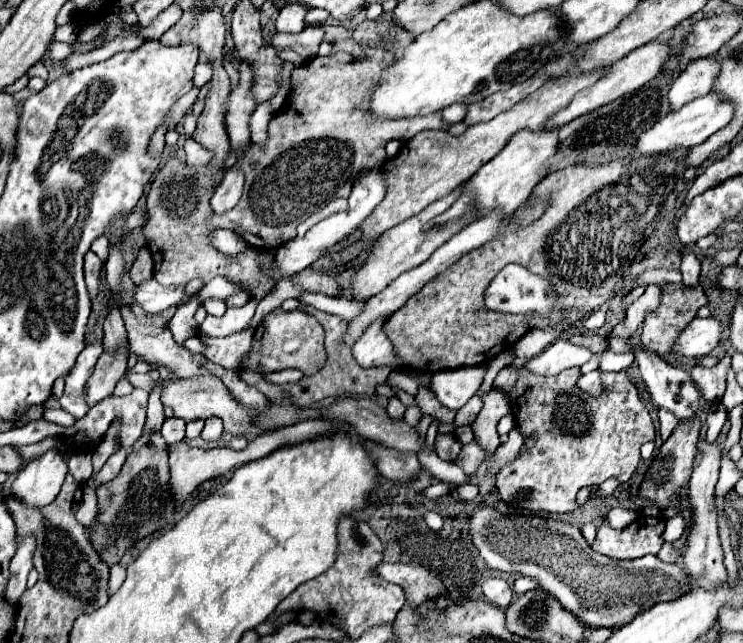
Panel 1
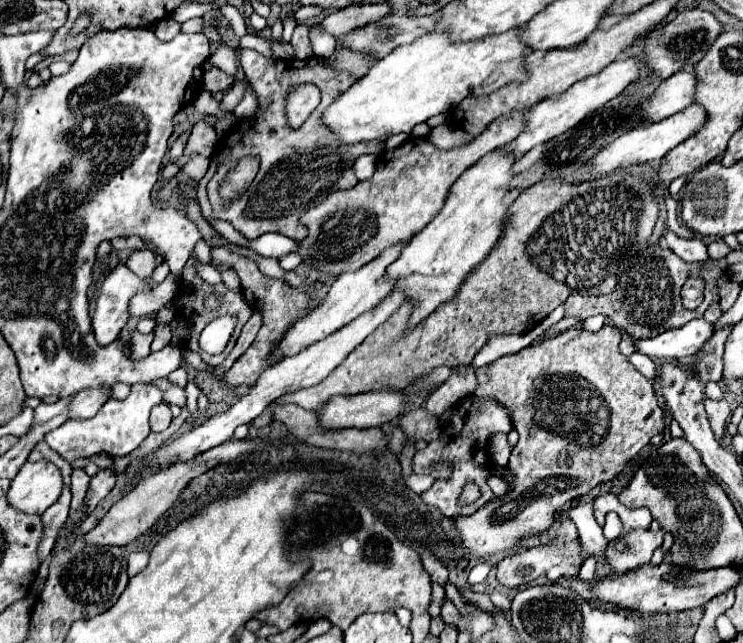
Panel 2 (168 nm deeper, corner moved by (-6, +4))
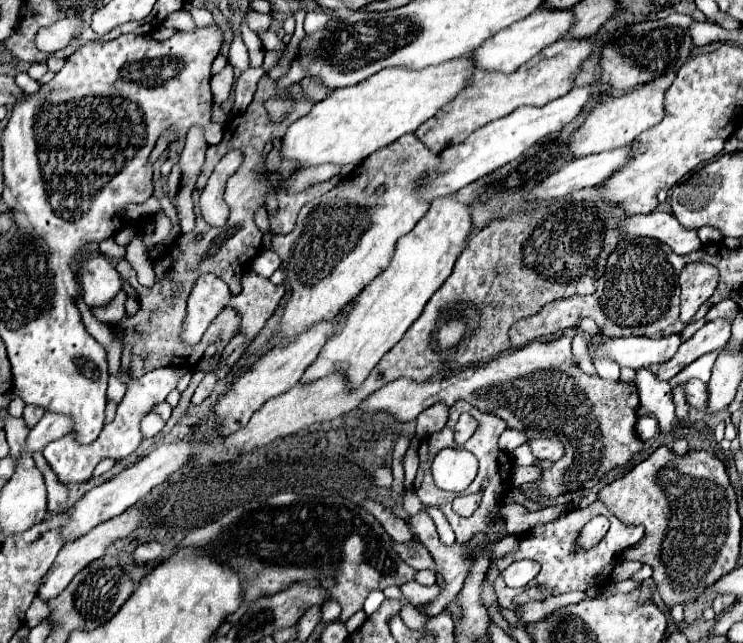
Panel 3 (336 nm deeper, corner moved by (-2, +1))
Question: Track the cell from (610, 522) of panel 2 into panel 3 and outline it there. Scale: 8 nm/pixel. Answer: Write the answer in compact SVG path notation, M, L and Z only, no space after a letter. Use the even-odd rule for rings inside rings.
M596 516L592 522L588 522L588 524L582 528L580 538L576 540L578 548L586 550L586 548L590 548L590 546L596 546L596 544L604 538L604 534L608 532L608 526L610 526L610 522L608 522L604 516Z

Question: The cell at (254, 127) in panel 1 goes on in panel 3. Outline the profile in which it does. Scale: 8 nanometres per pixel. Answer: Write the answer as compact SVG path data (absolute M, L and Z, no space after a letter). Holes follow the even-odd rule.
M234 26L234 32L236 32L236 36L234 36L234 42L232 42L232 46L230 46L228 60L230 60L230 64L232 64L234 68L246 70L246 68L248 68L248 50L246 50L242 38L240 38L238 26Z

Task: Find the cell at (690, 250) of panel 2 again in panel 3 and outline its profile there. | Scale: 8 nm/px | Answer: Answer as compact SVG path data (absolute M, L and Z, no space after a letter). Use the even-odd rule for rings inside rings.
M650 212L642 216L628 216L618 222L618 232L650 236L666 242L678 254L690 254L702 246L696 230L686 230L672 214L666 212Z

